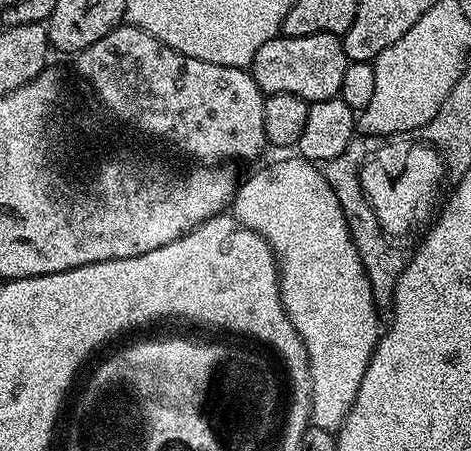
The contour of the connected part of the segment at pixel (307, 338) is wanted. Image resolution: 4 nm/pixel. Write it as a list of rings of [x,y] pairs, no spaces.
[[[300,157],[292,158],[281,159],[278,163],[269,163],[266,167],[259,168],[246,183],[244,180],[238,186],[237,193],[233,197],[231,214],[238,223],[242,223],[247,229],[251,229],[265,238],[269,242],[270,249],[277,256],[277,266],[281,281],[281,303],[285,306],[291,325],[295,325],[295,329],[307,349],[307,357],[309,358],[309,376],[313,382],[313,414],[311,423],[313,427],[336,433],[340,431],[341,424],[348,417],[349,410],[353,408],[353,402],[359,393],[359,385],[363,381],[363,373],[367,373],[367,365],[371,361],[374,349],[377,347],[377,340],[383,334],[383,319],[381,323],[380,317],[377,316],[379,308],[371,293],[371,281],[367,277],[363,261],[359,259],[359,249],[355,249],[355,241],[347,229],[347,217],[343,217],[343,205],[339,205],[339,197],[335,197],[335,189],[329,187],[324,170],[318,164],[310,163],[309,160]]]

